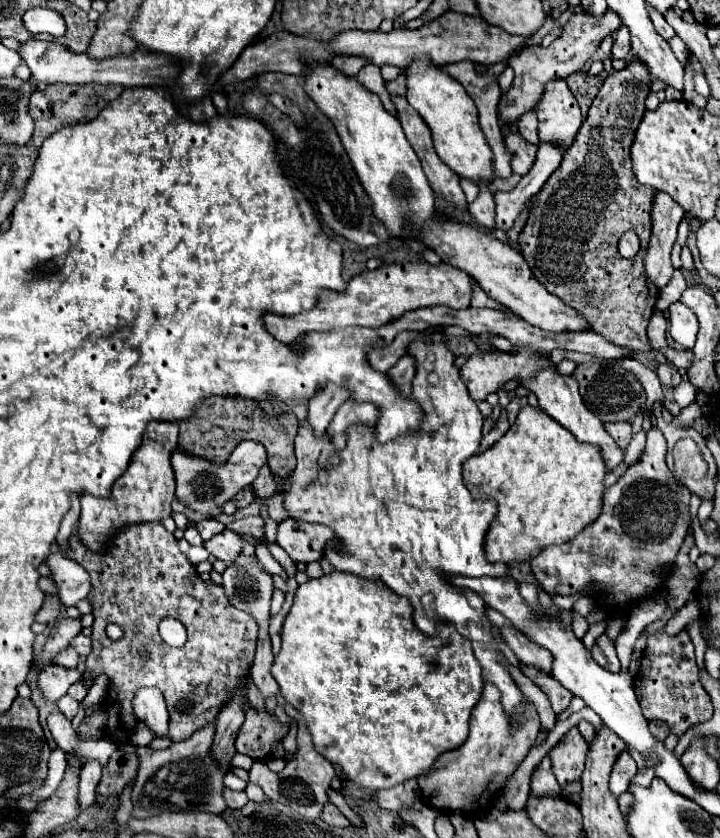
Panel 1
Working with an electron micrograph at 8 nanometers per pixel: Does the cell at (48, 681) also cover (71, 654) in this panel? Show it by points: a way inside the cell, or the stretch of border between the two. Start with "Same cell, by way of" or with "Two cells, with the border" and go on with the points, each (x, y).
Two cells, with the border (54, 664), (69, 669), (77, 668)

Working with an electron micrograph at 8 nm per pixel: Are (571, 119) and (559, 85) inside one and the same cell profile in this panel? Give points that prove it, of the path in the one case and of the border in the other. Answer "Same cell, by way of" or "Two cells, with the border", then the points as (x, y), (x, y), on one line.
Same cell, by way of (558, 113)

